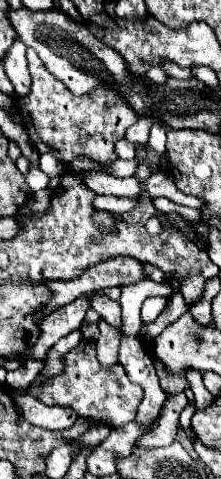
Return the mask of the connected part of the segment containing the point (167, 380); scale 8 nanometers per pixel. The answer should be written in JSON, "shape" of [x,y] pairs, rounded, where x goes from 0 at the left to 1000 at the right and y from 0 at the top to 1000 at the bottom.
{"shape":[[[701,749],[701,762],[710,762],[710,775],[719,775],[719,791],[733,802],[733,812],[747,820],[774,820],[774,825],[796,825],[801,820],[833,818],[833,814],[855,806],[855,800],[842,791],[846,770],[837,766],[819,772],[819,779],[792,779],[792,783],[765,783],[747,779],[738,762]]]}

